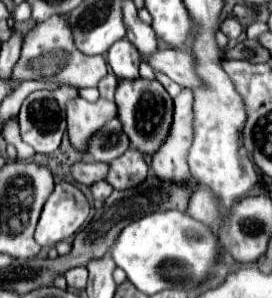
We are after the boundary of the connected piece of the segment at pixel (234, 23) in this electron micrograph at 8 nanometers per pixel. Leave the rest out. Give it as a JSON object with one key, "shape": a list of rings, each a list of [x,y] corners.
{"shape":[[[226,18],[226,20],[222,22],[220,30],[222,30],[230,40],[238,40],[238,38],[240,38],[240,34],[244,32],[244,26],[240,24],[240,20],[238,20],[238,18]]]}

